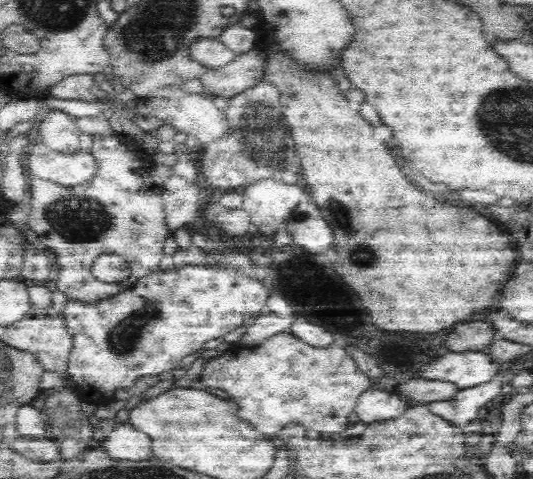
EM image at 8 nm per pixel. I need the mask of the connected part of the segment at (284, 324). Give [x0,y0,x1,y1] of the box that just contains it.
[238,312,290,347]

